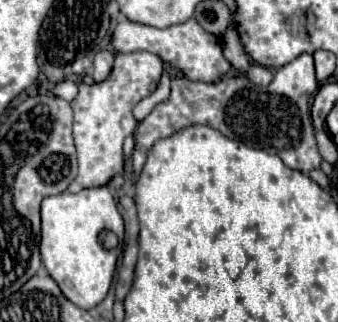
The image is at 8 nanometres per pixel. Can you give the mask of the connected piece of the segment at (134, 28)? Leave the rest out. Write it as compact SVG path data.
M121 20L113 30L113 50L117 52L135 52L135 50L147 50L157 56L161 56L163 62L183 72L189 80L201 80L201 82L217 82L231 64L223 56L223 48L219 44L217 36L209 36L195 20L187 20L179 26L169 26L165 30L137 24L131 20Z

